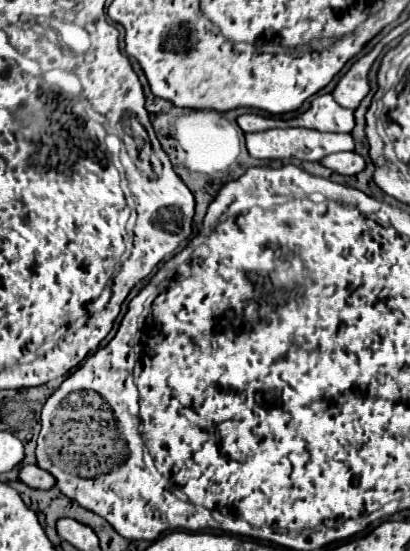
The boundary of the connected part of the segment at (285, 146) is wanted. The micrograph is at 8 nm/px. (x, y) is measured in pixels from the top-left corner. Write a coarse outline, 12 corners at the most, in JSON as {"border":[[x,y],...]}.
{"border":[[305,128],[247,134],[259,160],[323,160],[355,150],[351,134]]}

